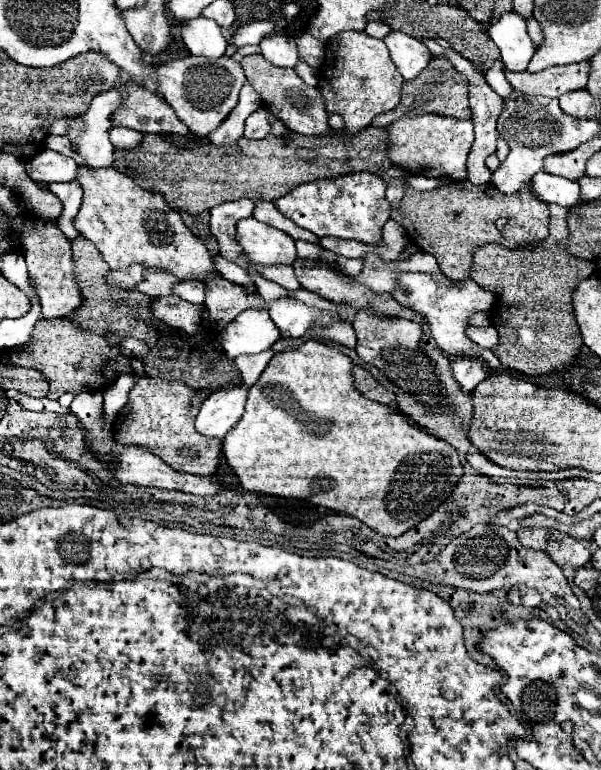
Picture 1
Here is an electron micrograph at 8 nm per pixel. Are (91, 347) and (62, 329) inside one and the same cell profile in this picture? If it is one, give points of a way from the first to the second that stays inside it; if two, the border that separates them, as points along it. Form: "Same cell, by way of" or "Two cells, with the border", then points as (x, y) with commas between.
Same cell, by way of (74, 343)

